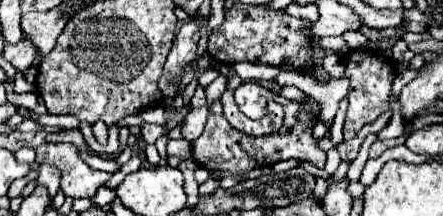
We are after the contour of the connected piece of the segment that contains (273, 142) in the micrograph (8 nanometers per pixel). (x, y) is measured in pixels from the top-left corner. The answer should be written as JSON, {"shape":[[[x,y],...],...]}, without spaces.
{"shape":[[[274,92],[271,95],[271,100],[277,101],[285,110],[285,123],[277,133],[263,135],[263,137],[247,135],[243,131],[231,129],[231,125],[227,123],[227,119],[223,115],[209,115],[203,135],[191,143],[195,163],[201,165],[203,169],[207,169],[215,179],[237,177],[239,181],[245,181],[247,173],[255,167],[273,165],[273,163],[281,160],[295,158],[299,160],[299,165],[307,172],[327,180],[330,175],[324,171],[325,151],[317,147],[317,139],[311,135],[315,121],[301,121],[297,117],[301,111],[299,101],[289,101],[289,99],[285,99],[285,97]]]}

